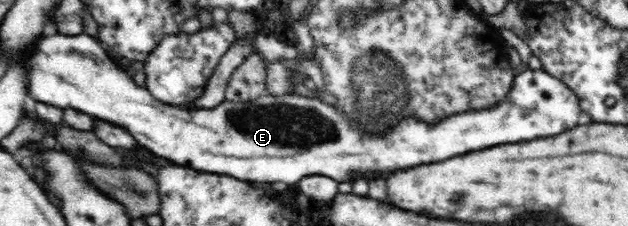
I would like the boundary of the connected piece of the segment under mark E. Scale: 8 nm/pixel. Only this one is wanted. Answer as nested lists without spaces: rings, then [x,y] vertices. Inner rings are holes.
[[[85,33],[43,36],[30,60],[31,99],[61,110],[75,109],[122,127],[133,135],[138,145],[174,164],[197,171],[219,171],[219,175],[231,175],[241,181],[255,179],[267,183],[297,183],[307,175],[327,175],[337,181],[353,181],[357,173],[387,173],[403,167],[415,167],[415,163],[435,163],[435,159],[447,159],[447,155],[463,155],[463,151],[479,151],[479,147],[495,147],[499,143],[517,143],[543,135],[559,135],[559,131],[575,127],[581,115],[579,99],[575,99],[575,93],[566,83],[546,71],[528,69],[516,71],[511,93],[493,109],[459,113],[455,117],[443,119],[435,127],[409,117],[387,135],[371,137],[357,131],[350,119],[337,108],[325,105],[319,98],[310,99],[296,94],[281,97],[267,94],[255,101],[243,103],[224,100],[217,107],[209,109],[163,104],[146,87],[135,84],[129,72],[117,68],[108,55],[97,39]]]

